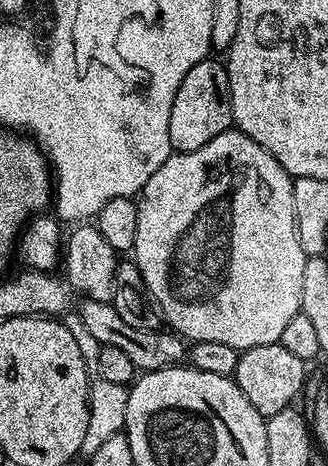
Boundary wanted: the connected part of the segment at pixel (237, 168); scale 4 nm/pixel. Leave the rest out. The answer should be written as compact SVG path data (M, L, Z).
M231 127L199 151L169 154L136 198L139 231L132 260L137 262L164 324L186 342L227 343L239 351L276 345L290 319L301 311L306 255L299 243L293 178L255 139Z

